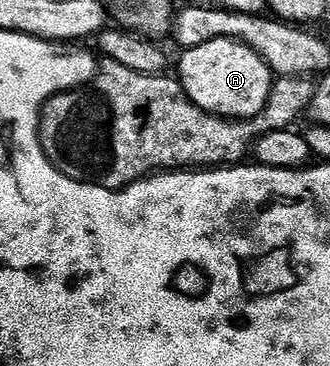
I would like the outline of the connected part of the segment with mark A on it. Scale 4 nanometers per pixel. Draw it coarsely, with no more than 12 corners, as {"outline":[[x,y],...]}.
{"outline":[[235,39],[186,48],[177,78],[198,107],[248,119],[273,72]]}

